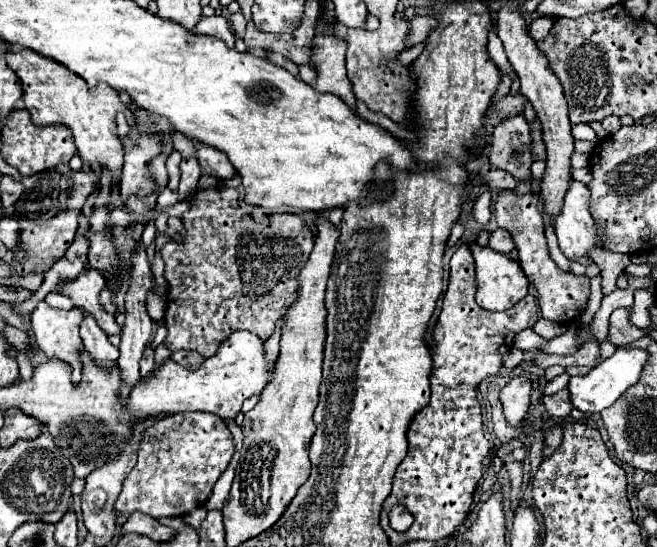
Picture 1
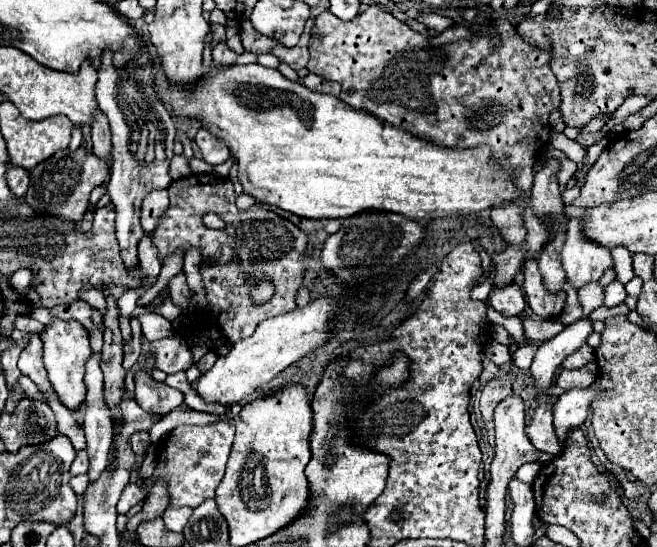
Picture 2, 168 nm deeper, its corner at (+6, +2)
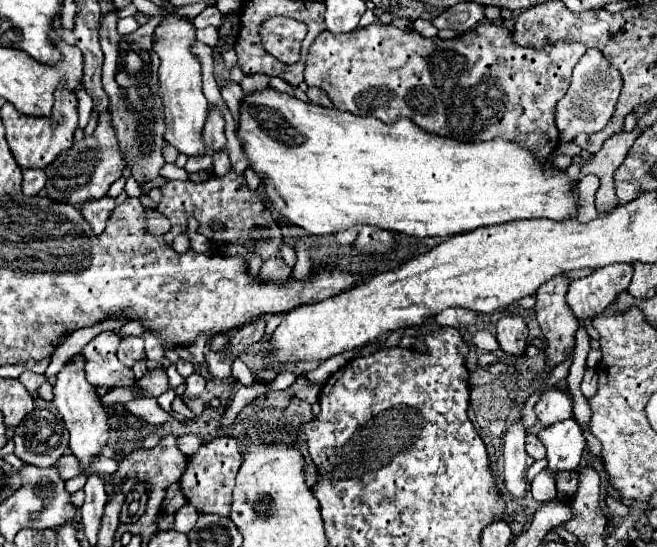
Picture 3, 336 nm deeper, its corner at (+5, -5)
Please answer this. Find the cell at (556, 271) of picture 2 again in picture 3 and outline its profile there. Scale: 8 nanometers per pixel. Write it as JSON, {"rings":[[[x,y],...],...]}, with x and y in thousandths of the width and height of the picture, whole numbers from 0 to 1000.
{"rings":[[[848,499],[848,506],[842,506],[842,514],[833,514],[830,521],[823,521],[817,528],[817,554],[814,554],[814,572],[817,572],[817,587],[823,594],[823,605],[830,612],[830,620],[836,623],[833,634],[833,667],[848,667],[860,656],[860,645],[875,631],[875,605],[881,601],[881,587],[872,580],[872,569],[866,565],[860,539],[863,539],[863,521],[866,510],[860,499]]]}

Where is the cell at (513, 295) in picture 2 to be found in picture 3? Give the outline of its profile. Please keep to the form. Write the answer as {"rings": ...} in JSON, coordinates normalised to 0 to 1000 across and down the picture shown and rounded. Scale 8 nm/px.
{"rings":[[[766,576],[756,587],[756,623],[775,649],[793,649],[802,634],[802,590],[796,576]]]}

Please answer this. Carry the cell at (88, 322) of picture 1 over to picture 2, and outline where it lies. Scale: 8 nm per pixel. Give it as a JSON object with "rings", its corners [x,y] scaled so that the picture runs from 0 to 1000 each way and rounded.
{"rings":[[[140,647],[131,662],[131,706],[134,728],[128,739],[128,790],[134,804],[137,881],[146,881],[164,852],[164,823],[170,815],[170,771],[164,764],[164,742],[158,742],[158,702],[152,676],[152,647]]]}

